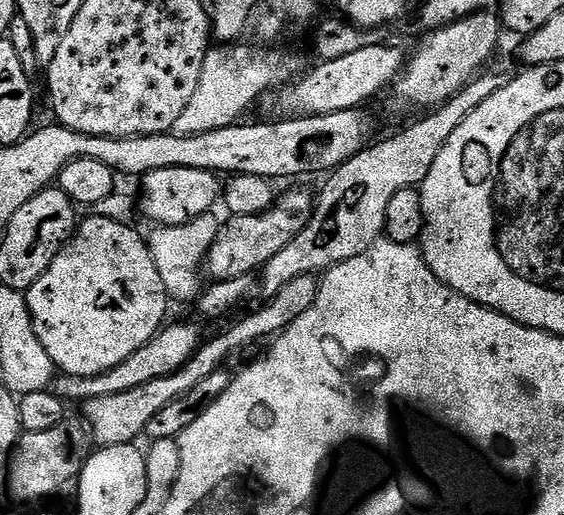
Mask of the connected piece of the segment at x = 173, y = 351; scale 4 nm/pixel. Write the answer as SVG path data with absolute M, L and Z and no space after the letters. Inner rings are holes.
M164 324L155 337L149 339L149 343L145 343L145 347L137 347L137 351L133 351L133 355L129 355L125 363L117 363L117 367L92 377L56 376L53 382L54 392L67 403L82 403L91 399L101 399L102 396L121 395L122 392L141 387L142 384L173 375L194 356L204 340L205 334L195 325Z

